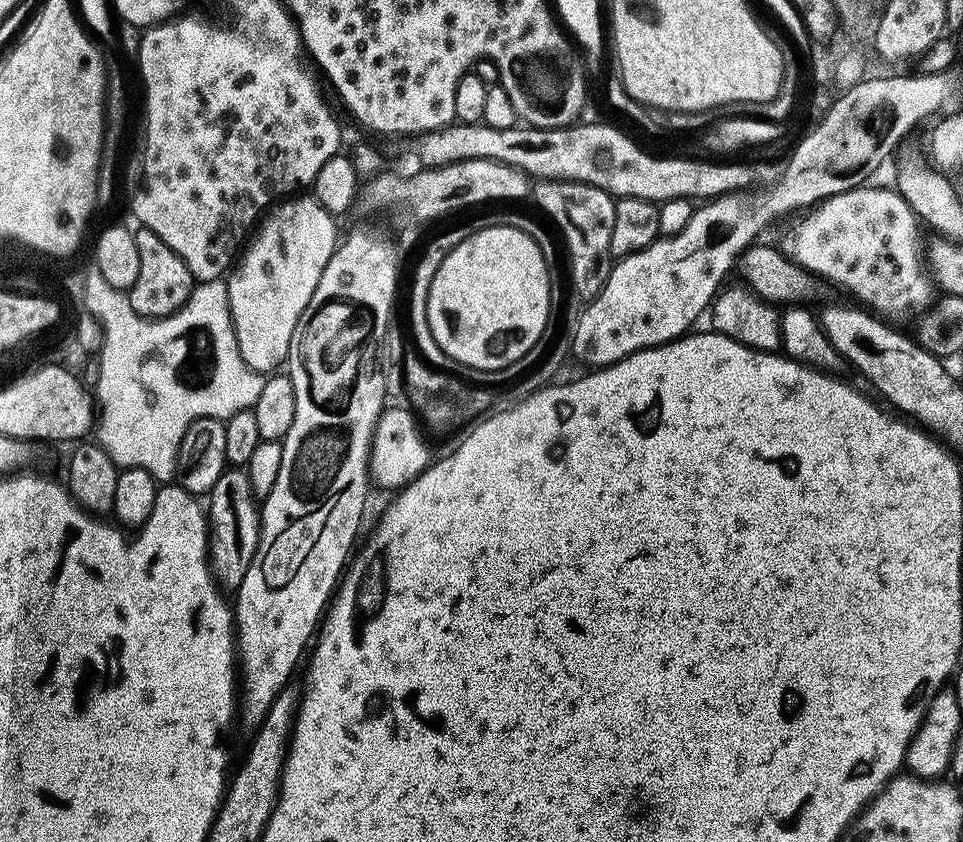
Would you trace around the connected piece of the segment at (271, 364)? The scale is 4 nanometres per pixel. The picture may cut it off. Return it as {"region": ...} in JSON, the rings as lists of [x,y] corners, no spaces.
{"region":[[[311,195],[281,199],[259,221],[242,255],[227,273],[238,350],[242,350],[246,366],[255,372],[275,373],[276,367],[287,361],[294,326],[298,326],[298,318],[302,318],[302,310],[306,310],[306,302],[310,302],[310,294],[314,294],[314,286],[318,286],[318,278],[322,278],[322,270],[326,270],[336,249],[336,222],[337,217]]]}

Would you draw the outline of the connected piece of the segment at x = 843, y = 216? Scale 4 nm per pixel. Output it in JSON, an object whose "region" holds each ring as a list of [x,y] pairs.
{"region":[[[857,186],[848,192],[839,192],[807,209],[801,215],[804,216],[801,220],[794,221],[781,234],[778,241],[780,253],[799,268],[811,272],[813,276],[825,276],[830,283],[845,288],[850,295],[861,300],[857,300],[861,305],[867,306],[873,313],[889,321],[900,322],[896,320],[908,320],[911,316],[919,317],[933,307],[934,297],[938,292],[926,263],[925,245],[920,245],[921,221],[916,219],[914,210],[900,197],[899,192],[891,187],[868,187]]]}

